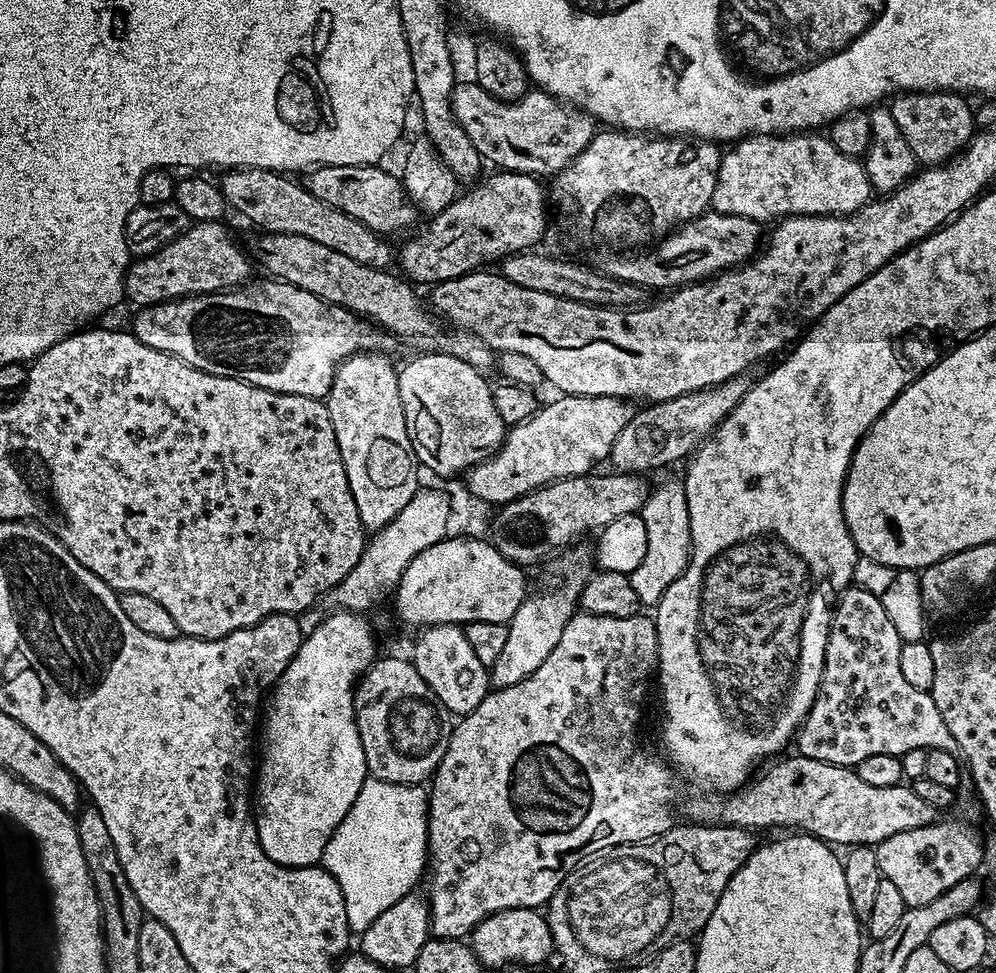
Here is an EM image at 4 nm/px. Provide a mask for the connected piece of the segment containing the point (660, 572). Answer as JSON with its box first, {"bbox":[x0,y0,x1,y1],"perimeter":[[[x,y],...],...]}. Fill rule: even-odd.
{"bbox":[630,479,692,605],"perimeter":[[[679,479],[668,480],[651,489],[648,501],[641,506],[639,513],[646,526],[646,558],[638,570],[630,573],[634,590],[638,593],[641,605],[659,604],[662,594],[682,575],[689,562],[692,550],[690,530],[690,510],[686,502],[684,485]]]}

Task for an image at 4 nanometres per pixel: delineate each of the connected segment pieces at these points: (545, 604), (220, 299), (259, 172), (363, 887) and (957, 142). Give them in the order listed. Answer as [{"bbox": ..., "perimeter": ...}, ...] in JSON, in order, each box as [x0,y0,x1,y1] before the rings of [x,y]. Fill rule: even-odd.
[{"bbox":[490,547,590,689],"perimeter":[[[573,547],[563,554],[555,557],[552,572],[556,575],[556,588],[545,596],[529,594],[518,606],[514,618],[508,621],[508,633],[506,634],[506,646],[502,654],[498,654],[498,662],[494,662],[490,669],[490,684],[493,689],[505,688],[511,684],[521,684],[546,658],[550,658],[550,650],[558,646],[558,638],[562,638],[562,630],[572,619],[578,608],[580,592],[584,588],[590,575],[590,556],[580,549]],[[565,555],[565,556],[564,556]]]},{"bbox":[130,278,385,397],"perimeter":[[[264,278],[261,284],[252,282],[227,292],[167,300],[165,304],[140,308],[137,313],[136,321],[130,325],[130,331],[133,336],[146,342],[146,346],[162,350],[166,354],[174,354],[182,358],[182,362],[206,374],[229,376],[271,392],[299,396],[327,397],[336,369],[342,361],[357,352],[370,352],[385,347],[385,337],[355,312],[348,312],[336,304],[328,304],[298,286],[285,284],[275,278]]]},{"bbox":[218,168,393,269],"perimeter":[[[229,168],[221,176],[224,177],[219,177],[218,183],[229,209],[233,213],[241,212],[250,223],[260,227],[261,233],[310,238],[310,242],[322,242],[322,246],[338,250],[338,254],[346,254],[346,258],[354,258],[354,262],[371,268],[387,269],[391,260],[393,263],[393,249],[391,252],[381,233],[370,230],[358,222],[358,218],[350,218],[350,214],[342,210],[334,210],[330,202],[314,198],[303,183],[295,184],[291,175],[261,168]]]},{"bbox":[322,778,428,934],"perimeter":[[[369,778],[364,781],[362,790],[358,790],[358,798],[354,798],[354,806],[338,822],[333,830],[330,842],[324,847],[322,867],[338,882],[344,895],[348,927],[353,933],[363,934],[368,927],[382,914],[382,910],[390,910],[394,902],[413,891],[416,879],[421,879],[426,868],[426,849],[428,847],[428,792],[423,787],[411,784],[395,784]]]},{"bbox":[890,92,974,166],"perimeter":[[[905,92],[891,101],[890,109],[902,138],[906,140],[917,161],[924,166],[946,164],[959,156],[974,135],[974,108],[959,92]]]}]

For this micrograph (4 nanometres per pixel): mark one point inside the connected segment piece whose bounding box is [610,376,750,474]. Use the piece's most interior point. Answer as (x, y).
(661, 433)

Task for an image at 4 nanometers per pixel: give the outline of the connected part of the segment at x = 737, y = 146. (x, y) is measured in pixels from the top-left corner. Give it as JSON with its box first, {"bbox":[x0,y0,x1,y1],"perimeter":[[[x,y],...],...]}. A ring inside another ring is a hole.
{"bbox":[711,131,874,222],"perimeter":[[[806,131],[782,136],[745,136],[744,139],[735,141],[729,148],[732,149],[721,155],[718,182],[714,186],[714,198],[711,202],[711,207],[722,214],[741,216],[742,218],[750,218],[761,222],[767,222],[767,220],[776,222],[786,216],[848,216],[852,212],[864,208],[873,199],[874,191],[870,178],[867,176],[865,165],[855,156],[842,154],[838,150],[838,146],[834,146],[834,142],[828,139],[827,135],[813,134],[811,131]]]}

